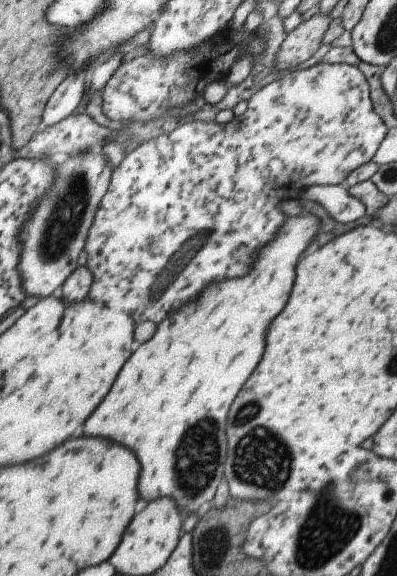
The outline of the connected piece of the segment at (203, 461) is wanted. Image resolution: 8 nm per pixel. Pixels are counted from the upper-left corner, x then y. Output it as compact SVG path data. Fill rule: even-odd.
M304 212L298 218L288 218L276 240L260 250L252 274L210 286L196 302L190 302L180 310L180 314L176 312L160 322L156 334L128 358L104 402L100 402L94 414L86 420L84 436L108 438L136 454L140 462L138 490L142 500L152 502L156 498L169 497L182 514L188 516L215 498L224 477L228 408L260 362L266 328L284 308L294 284L296 262L308 248L310 240L317 236L320 226L320 218L310 212Z

